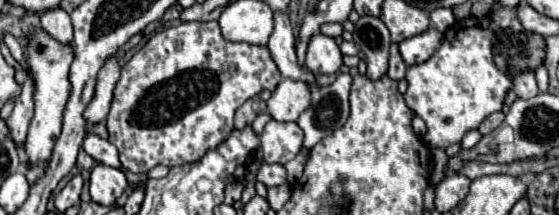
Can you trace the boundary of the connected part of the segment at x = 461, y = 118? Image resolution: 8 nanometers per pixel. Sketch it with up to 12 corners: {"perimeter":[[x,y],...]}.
{"perimeter":[[488,18],[444,32],[404,98],[448,148],[502,110]]}

